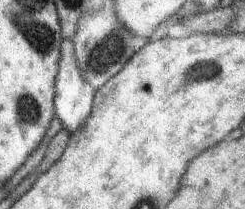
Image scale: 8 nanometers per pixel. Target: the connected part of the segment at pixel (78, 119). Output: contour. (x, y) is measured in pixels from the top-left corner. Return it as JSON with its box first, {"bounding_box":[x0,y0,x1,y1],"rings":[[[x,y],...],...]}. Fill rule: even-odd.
{"bounding_box":[54,39,96,135],"rings":[[[62,39],[60,45],[60,62],[58,63],[58,72],[56,77],[56,94],[54,97],[54,112],[56,117],[61,121],[63,129],[67,130],[69,135],[74,134],[77,130],[80,130],[85,121],[91,113],[94,93],[96,90],[93,86],[84,78],[80,67],[77,65],[75,57],[75,46],[72,40]]]}

